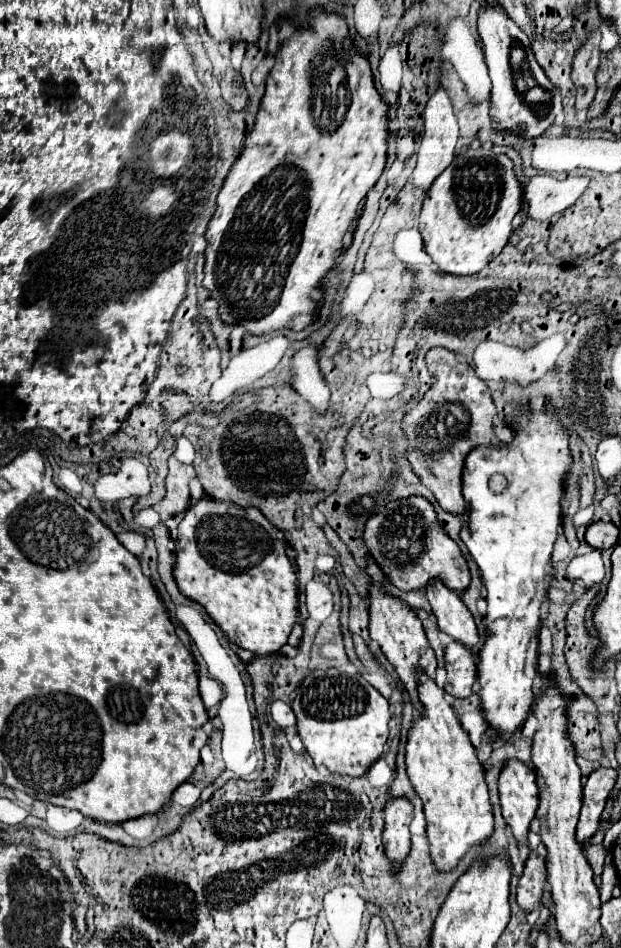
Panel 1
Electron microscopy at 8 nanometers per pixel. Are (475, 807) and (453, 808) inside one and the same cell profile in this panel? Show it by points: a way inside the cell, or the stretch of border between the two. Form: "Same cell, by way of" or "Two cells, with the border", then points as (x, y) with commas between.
Same cell, by way of (461, 811)

